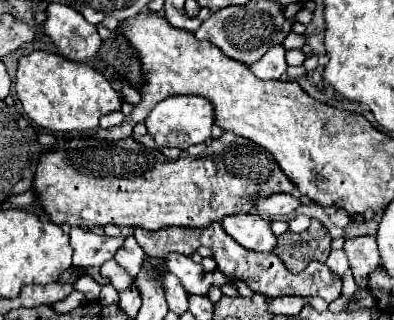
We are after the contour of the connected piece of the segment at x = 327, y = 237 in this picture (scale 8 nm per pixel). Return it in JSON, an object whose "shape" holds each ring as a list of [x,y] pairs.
{"shape":[[[311,220],[311,226],[301,234],[294,234],[288,230],[278,236],[273,252],[285,262],[291,272],[301,272],[313,260],[327,260],[331,252],[331,240],[333,238],[329,230],[319,220]]]}

